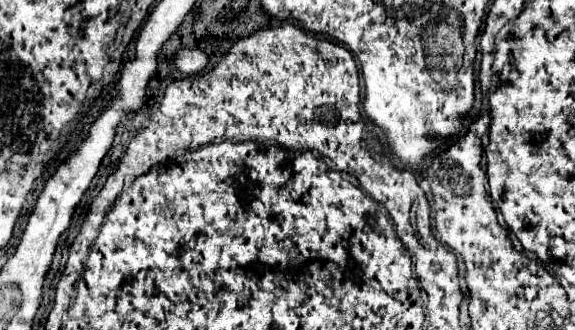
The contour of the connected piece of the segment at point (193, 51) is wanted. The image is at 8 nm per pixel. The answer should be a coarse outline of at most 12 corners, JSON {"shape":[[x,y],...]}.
{"shape":[[181,48],[175,66],[185,76],[205,70],[209,58],[199,48]]}

